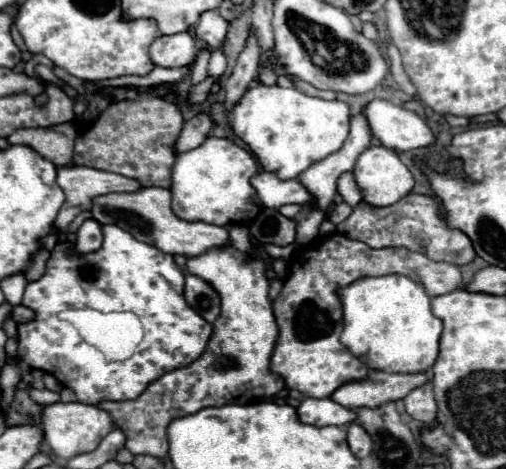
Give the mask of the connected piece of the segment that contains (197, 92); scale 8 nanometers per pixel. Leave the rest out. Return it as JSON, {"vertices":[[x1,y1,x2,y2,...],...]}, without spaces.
{"vertices":[[207,77,207,79,205,79,205,81,201,81,199,85,195,85,195,87,191,89,189,103,203,103,203,101,207,99,207,93,209,93,211,85,213,85,213,83,217,83,217,81,219,81,217,77]]}

